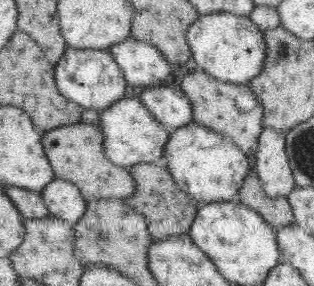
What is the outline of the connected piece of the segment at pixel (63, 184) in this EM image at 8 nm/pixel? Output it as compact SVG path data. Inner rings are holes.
M55 177L45 185L41 195L49 212L59 219L67 219L69 223L77 224L86 213L87 201L70 181Z

